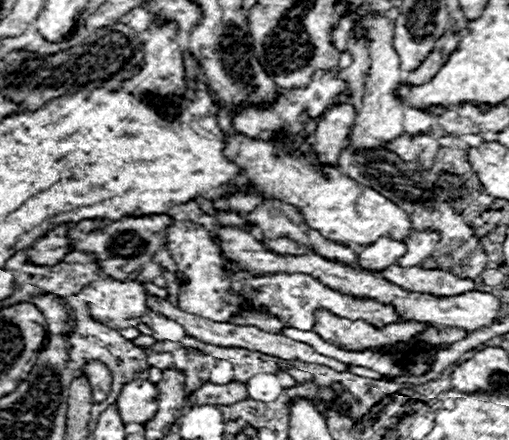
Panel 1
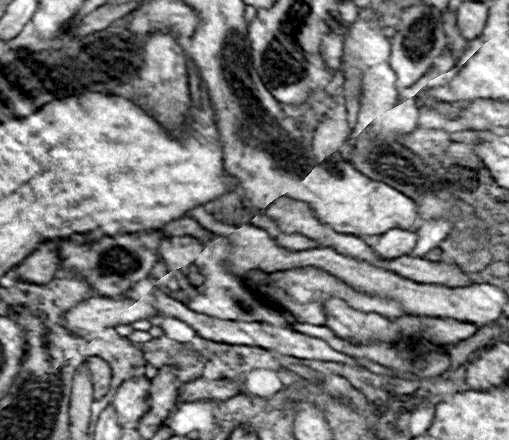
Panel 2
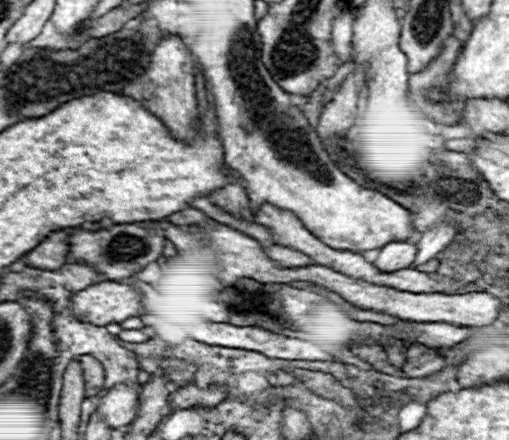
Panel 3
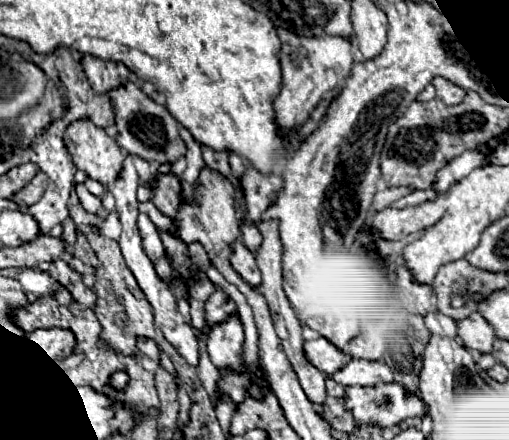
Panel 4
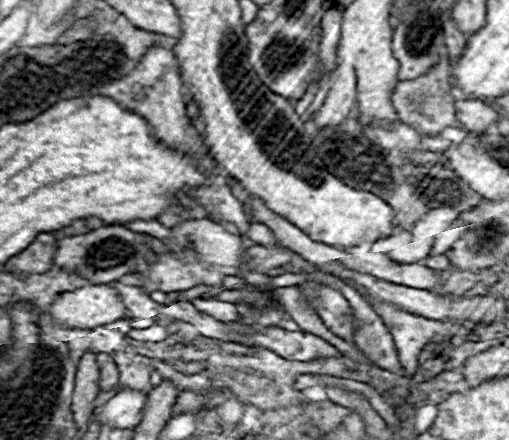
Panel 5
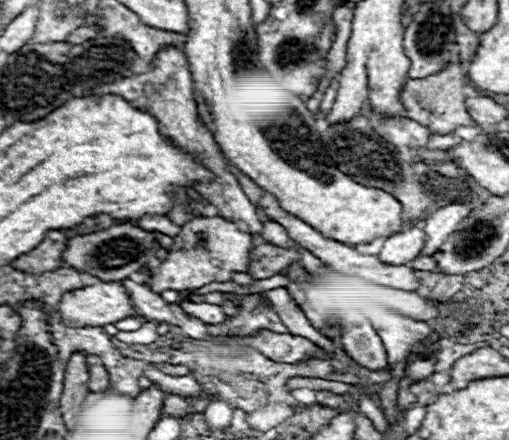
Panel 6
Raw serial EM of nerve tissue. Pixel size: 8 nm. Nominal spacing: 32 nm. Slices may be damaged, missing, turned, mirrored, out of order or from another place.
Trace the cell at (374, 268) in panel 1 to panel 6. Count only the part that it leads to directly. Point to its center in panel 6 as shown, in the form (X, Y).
(401, 248)

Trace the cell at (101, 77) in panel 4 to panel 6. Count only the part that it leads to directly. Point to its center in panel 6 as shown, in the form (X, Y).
(47, 257)

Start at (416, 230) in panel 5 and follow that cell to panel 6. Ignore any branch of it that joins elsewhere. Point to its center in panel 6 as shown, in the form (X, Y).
(445, 220)

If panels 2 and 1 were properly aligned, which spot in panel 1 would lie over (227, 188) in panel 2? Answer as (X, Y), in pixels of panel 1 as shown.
(226, 175)

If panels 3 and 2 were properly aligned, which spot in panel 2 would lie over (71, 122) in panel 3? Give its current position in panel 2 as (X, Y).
(55, 123)

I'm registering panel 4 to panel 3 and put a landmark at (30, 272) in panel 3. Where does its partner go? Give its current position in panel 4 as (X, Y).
(80, 73)

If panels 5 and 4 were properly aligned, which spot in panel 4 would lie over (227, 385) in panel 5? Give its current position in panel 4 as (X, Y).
(94, 291)

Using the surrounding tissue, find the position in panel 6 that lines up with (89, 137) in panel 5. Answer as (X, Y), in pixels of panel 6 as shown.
(100, 135)

